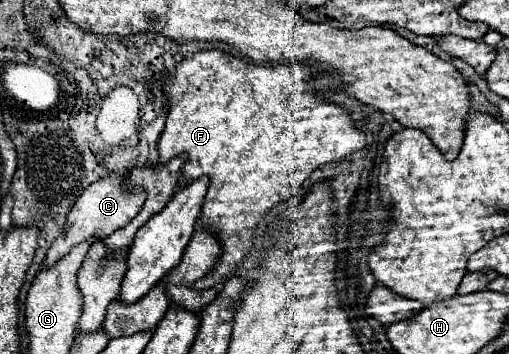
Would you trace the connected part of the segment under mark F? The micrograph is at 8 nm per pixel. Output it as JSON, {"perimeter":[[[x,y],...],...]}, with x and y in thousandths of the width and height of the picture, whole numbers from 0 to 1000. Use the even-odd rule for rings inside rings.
{"perimeter":[[[430,138],[387,144],[348,181],[344,218],[324,246],[328,342],[308,404],[308,466],[324,466],[332,449],[367,432],[367,455],[356,477],[356,517],[367,523],[399,494],[411,500],[415,517],[391,602],[391,641],[407,658],[422,658],[434,692],[434,726],[422,754],[383,794],[375,805],[379,816],[411,816],[446,782],[493,703],[497,647],[513,613],[536,579],[580,551],[623,472],[674,449],[717,410],[717,381],[694,359],[686,314],[635,285],[611,257],[603,229],[615,212],[619,201],[599,184],[509,184]]]}

